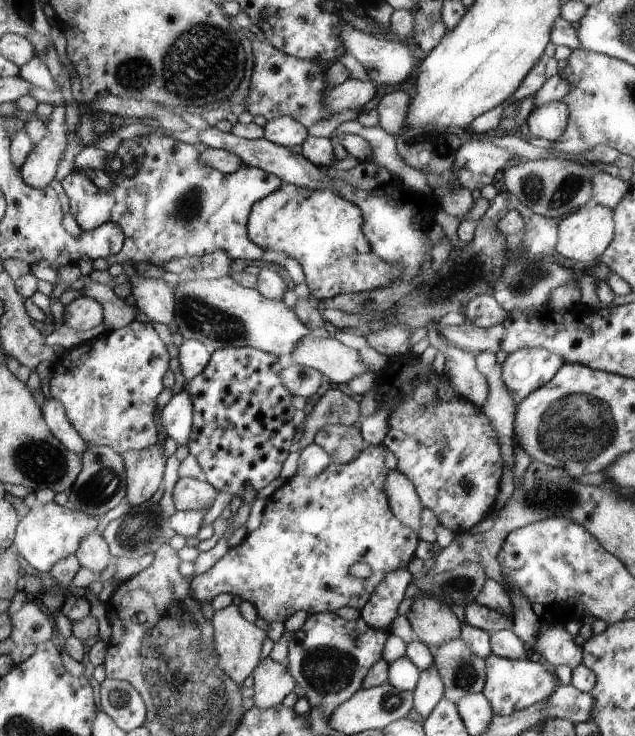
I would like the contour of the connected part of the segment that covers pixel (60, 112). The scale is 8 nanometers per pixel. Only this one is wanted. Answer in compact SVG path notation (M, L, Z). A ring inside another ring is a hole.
M56 105L48 133L36 146L19 170L24 182L35 189L46 188L56 174L58 163L66 150L65 108Z

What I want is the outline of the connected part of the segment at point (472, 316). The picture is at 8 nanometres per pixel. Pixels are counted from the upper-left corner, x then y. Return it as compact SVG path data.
M486 293L475 296L468 302L464 316L474 326L487 329L510 319L511 312L502 308L493 294Z

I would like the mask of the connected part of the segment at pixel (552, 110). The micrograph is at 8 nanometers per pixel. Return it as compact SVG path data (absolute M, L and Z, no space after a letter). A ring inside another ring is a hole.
M550 101L534 107L524 123L538 138L554 142L563 134L569 119L569 108L564 101Z

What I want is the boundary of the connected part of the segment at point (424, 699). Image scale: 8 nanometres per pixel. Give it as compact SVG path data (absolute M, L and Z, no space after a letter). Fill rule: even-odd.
M432 665L427 669L421 670L419 681L413 690L413 708L420 712L423 720L444 696L445 686L438 669Z

